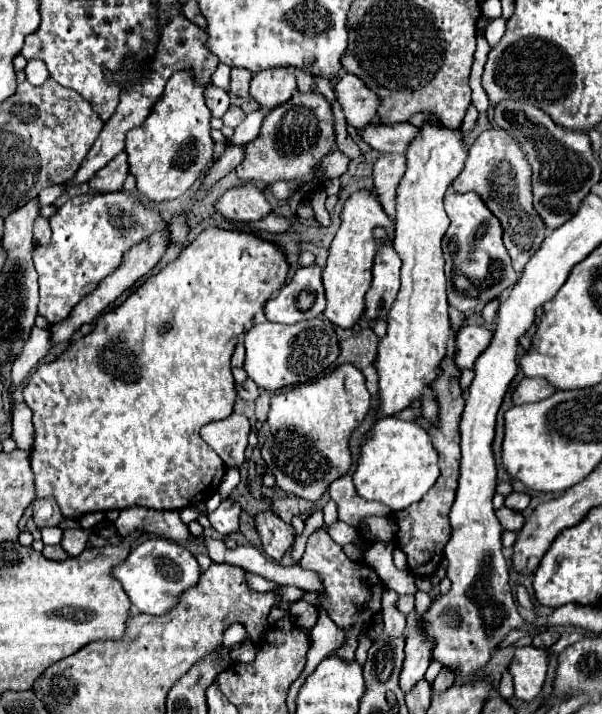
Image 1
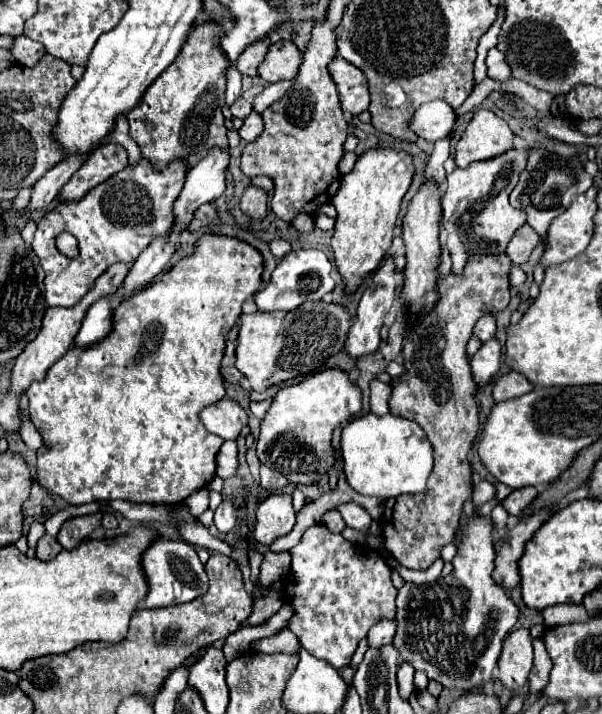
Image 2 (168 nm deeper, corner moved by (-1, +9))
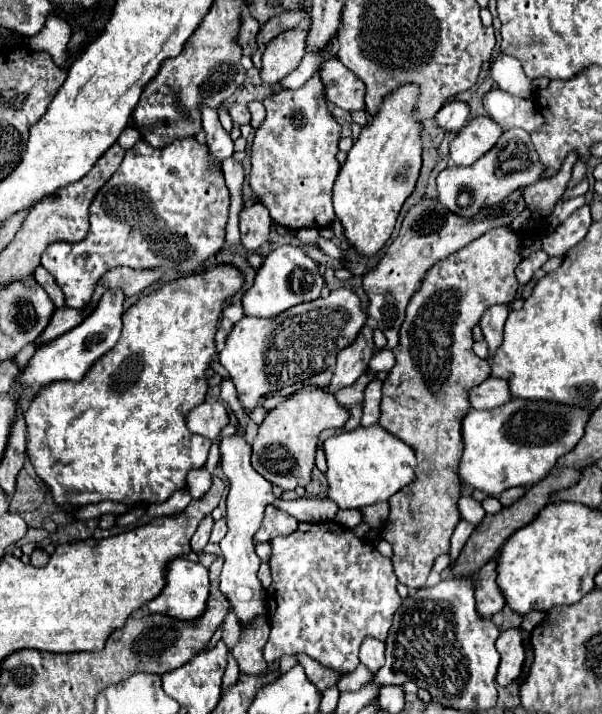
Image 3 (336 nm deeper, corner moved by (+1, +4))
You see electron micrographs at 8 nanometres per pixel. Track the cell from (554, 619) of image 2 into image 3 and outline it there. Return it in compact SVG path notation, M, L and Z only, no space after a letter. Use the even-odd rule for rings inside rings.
M531 611L531 613L527 613L527 615L523 617L523 627L525 627L527 631L531 631L533 627L537 627L537 625L543 621L543 617L545 617L543 611Z

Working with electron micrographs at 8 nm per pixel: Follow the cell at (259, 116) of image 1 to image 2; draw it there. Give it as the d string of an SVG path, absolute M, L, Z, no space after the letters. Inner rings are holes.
M287 80L269 84L259 96L255 96L255 100L253 100L253 110L259 112L259 114L263 114L271 104L275 104L275 100L283 98L283 94L289 90L291 84L293 84L293 82L287 82Z

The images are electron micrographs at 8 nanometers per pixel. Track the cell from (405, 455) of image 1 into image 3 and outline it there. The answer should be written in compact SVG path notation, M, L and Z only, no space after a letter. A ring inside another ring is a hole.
M381 425L357 427L353 431L323 441L327 457L327 497L339 509L361 509L379 501L387 501L401 487L415 481L415 453L401 439L393 437Z

